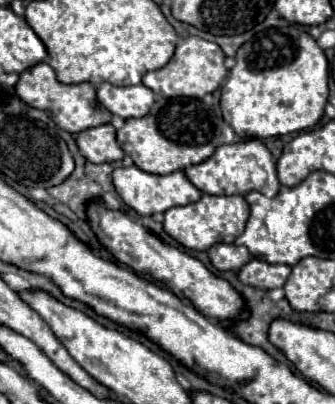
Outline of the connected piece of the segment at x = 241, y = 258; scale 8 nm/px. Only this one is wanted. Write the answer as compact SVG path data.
M216 243L208 249L208 257L218 271L240 271L252 257L246 247Z

